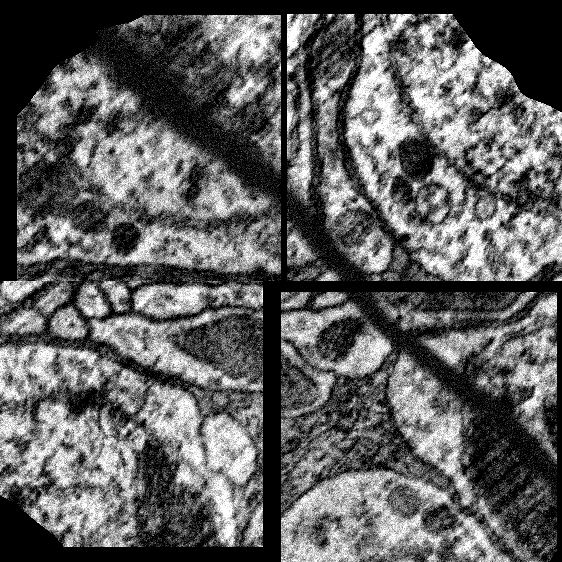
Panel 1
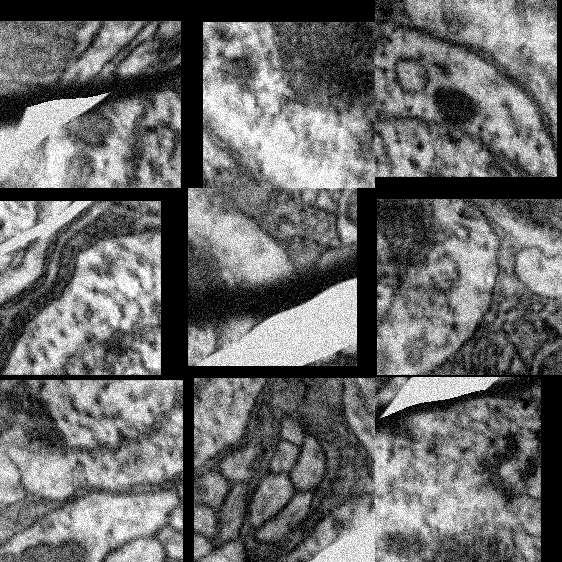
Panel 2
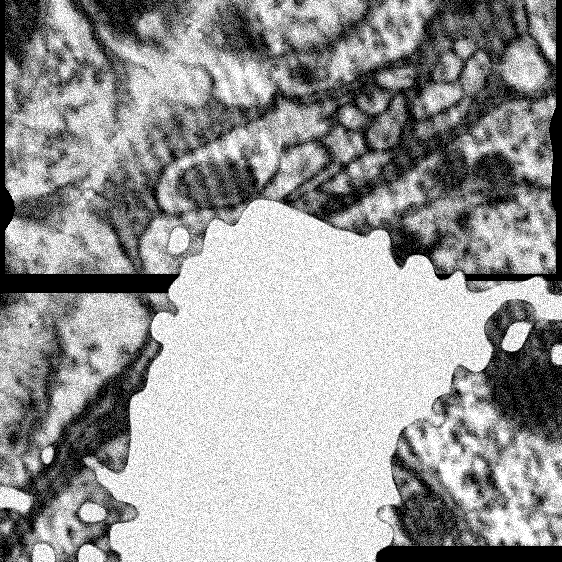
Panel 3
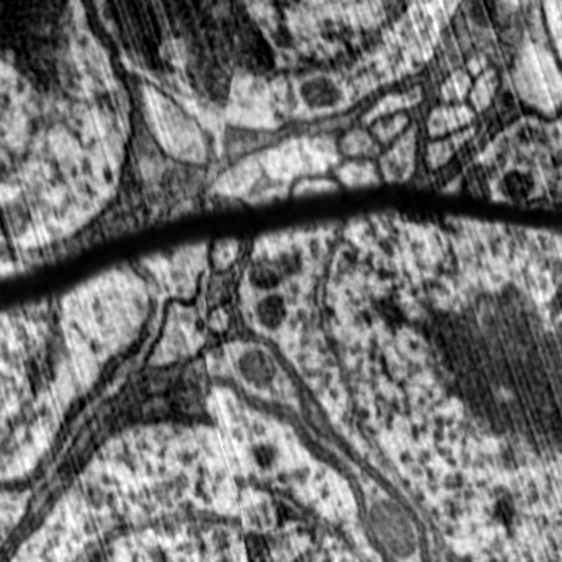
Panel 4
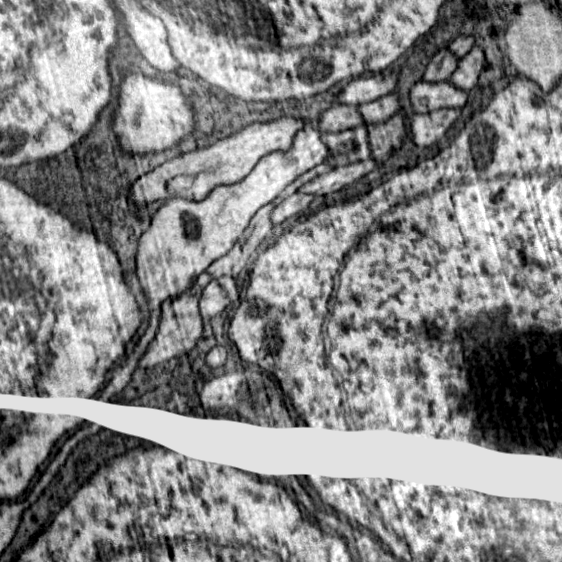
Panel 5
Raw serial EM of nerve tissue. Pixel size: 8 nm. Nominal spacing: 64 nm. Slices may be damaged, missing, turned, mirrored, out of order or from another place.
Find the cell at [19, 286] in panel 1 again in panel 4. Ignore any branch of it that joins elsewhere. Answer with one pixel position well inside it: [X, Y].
[442, 120]

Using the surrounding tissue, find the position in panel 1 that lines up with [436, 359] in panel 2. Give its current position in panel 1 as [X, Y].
[394, 477]

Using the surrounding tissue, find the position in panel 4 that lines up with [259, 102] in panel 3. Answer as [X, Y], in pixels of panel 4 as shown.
[266, 126]

